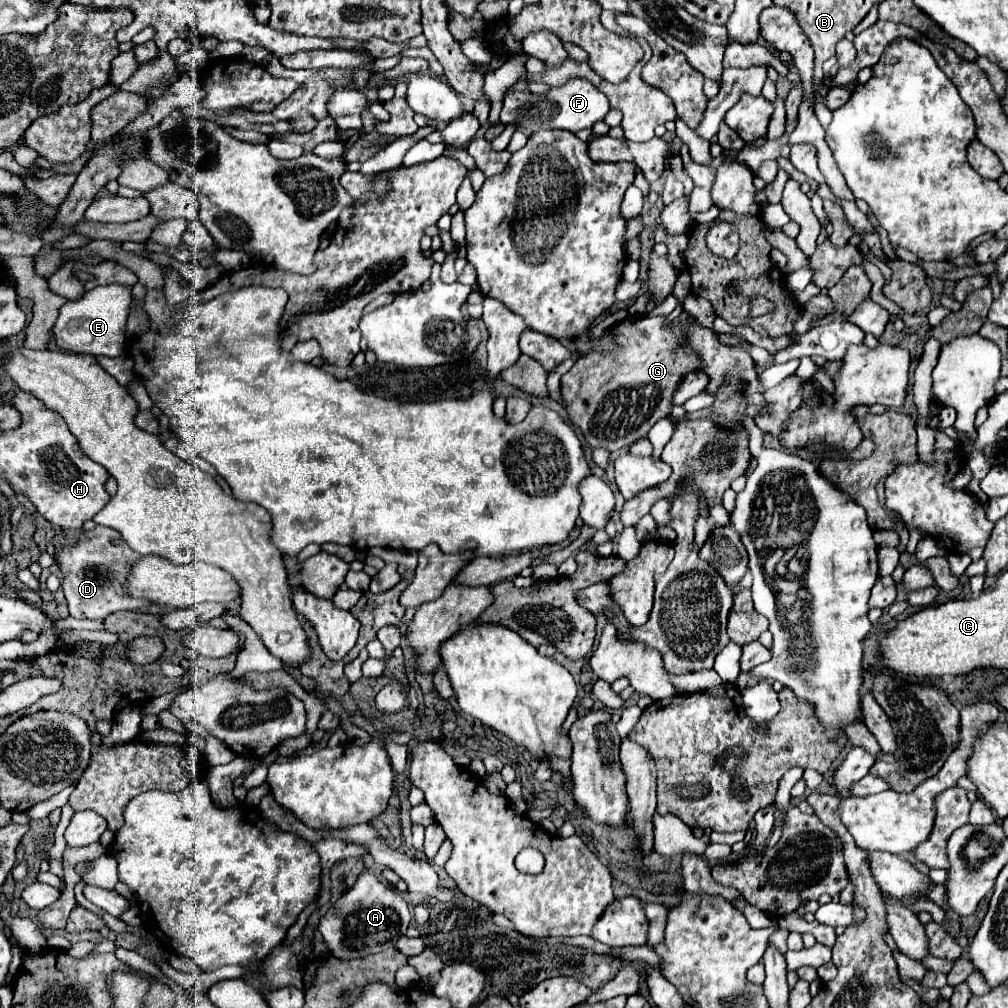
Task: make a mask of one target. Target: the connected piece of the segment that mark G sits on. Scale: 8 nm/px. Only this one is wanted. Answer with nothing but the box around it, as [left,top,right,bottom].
[560,312,698,452]

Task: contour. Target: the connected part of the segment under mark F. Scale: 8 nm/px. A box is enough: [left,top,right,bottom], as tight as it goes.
[500,78,610,136]

